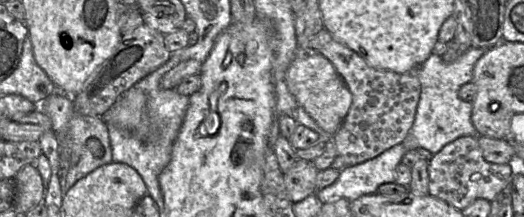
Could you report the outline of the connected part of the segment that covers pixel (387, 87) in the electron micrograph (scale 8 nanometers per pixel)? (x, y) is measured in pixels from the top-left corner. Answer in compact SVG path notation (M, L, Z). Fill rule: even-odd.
M325 28L317 34L317 38L321 44L321 55L333 64L353 99L347 116L333 136L337 158L331 168L341 171L371 160L403 142L413 126L420 99L419 67L405 73L378 70L336 41Z

